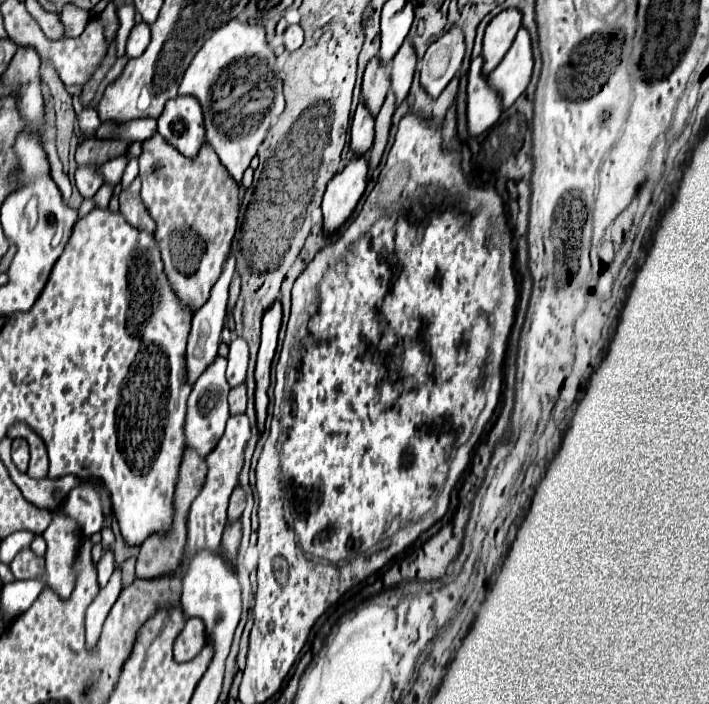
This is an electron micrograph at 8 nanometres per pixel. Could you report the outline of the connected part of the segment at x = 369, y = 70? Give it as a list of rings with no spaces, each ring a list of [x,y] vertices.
[[[372,57],[366,65],[366,71],[364,71],[364,81],[362,81],[362,95],[368,103],[368,109],[370,113],[376,117],[382,103],[384,103],[384,97],[390,89],[390,73],[388,73],[388,65],[380,63],[378,57]]]

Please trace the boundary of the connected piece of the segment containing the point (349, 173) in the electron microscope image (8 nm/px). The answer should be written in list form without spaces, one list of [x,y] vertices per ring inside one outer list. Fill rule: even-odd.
[[[354,155],[348,165],[338,171],[324,193],[322,213],[324,213],[324,229],[328,233],[336,231],[354,211],[368,183],[368,157]]]

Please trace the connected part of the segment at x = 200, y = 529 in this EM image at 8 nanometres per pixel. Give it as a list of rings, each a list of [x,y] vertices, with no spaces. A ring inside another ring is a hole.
[[[234,415],[226,423],[226,431],[216,445],[216,449],[206,457],[208,461],[208,477],[204,483],[202,493],[194,499],[190,507],[190,517],[188,517],[188,541],[186,541],[186,553],[184,553],[184,563],[188,561],[188,555],[198,551],[198,549],[210,549],[218,551],[220,547],[220,537],[226,525],[226,509],[228,509],[228,499],[232,489],[238,485],[238,475],[244,467],[244,449],[250,439],[250,423],[246,415]]]

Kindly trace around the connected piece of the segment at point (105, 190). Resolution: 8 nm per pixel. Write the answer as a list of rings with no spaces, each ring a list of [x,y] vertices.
[[[104,183],[94,195],[93,199],[98,208],[107,208],[111,197],[113,196],[113,187]]]

